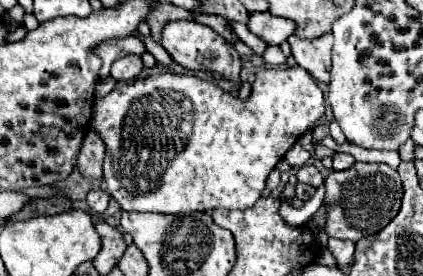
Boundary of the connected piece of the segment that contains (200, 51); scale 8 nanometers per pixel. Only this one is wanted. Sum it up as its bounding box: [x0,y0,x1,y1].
[161,20,241,88]

